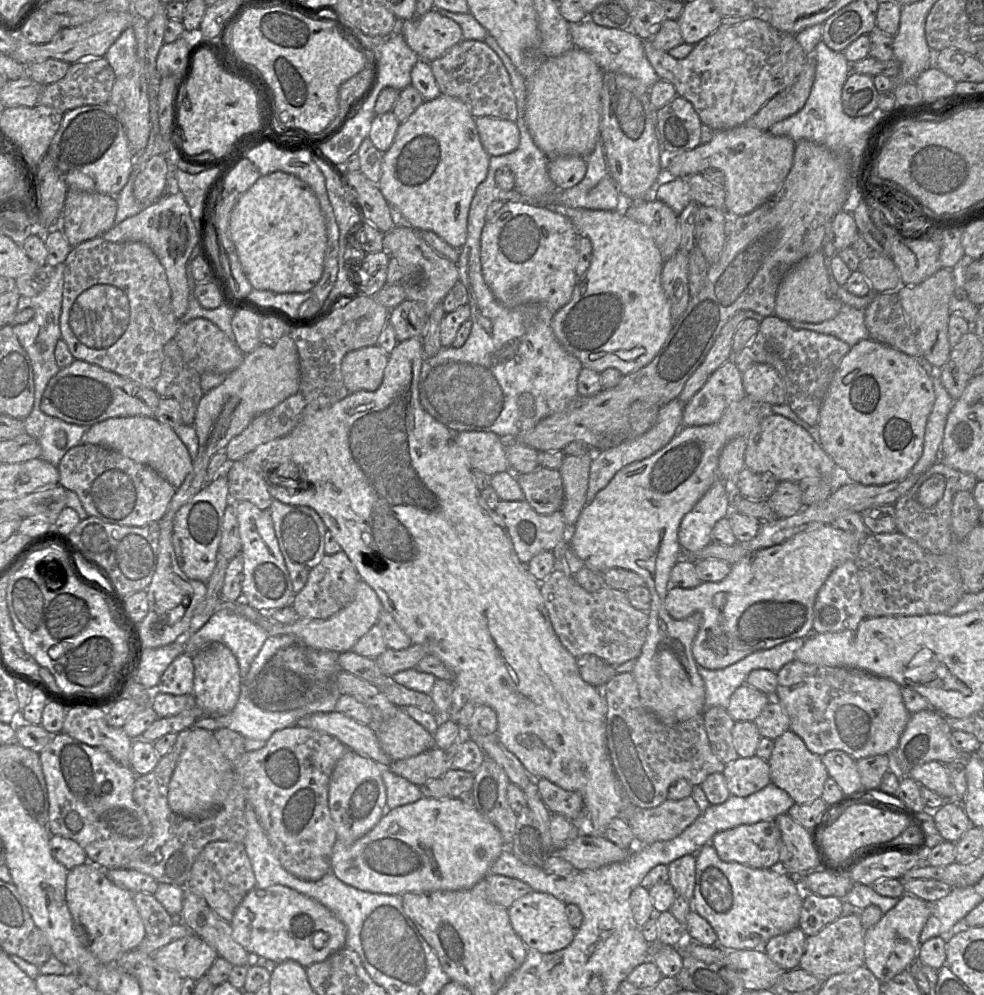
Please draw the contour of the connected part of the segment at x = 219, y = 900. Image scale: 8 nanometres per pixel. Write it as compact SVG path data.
M230 841L208 843L196 858L186 886L202 896L216 915L230 924L244 897L256 886L244 844Z

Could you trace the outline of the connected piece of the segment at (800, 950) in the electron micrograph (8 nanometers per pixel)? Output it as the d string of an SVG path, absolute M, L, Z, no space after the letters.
M799 928L771 938L764 951L767 956L785 971L799 968L805 952L807 936Z

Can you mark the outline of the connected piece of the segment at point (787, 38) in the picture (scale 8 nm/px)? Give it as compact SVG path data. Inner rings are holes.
M755 14L739 24L721 24L715 32L695 44L683 59L676 59L668 52L655 48L651 40L643 40L643 47L659 78L671 82L677 95L691 102L703 124L720 131L747 123L772 97L793 84L808 61L808 55L795 35L774 28L763 15Z

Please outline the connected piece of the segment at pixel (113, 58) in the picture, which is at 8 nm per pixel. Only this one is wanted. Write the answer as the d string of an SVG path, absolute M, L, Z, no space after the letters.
M131 26L120 34L104 57L112 67L116 78L132 71L136 61L136 38Z

